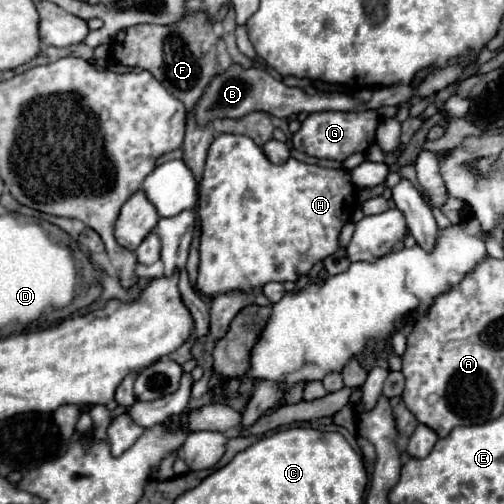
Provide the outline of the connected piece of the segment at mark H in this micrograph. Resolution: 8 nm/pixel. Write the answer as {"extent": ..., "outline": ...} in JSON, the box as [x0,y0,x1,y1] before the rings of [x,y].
{"extent":[195,134,357,296],"outline":[[[221,134],[213,140],[211,148],[209,148],[209,154],[207,154],[207,162],[205,162],[205,170],[203,170],[203,178],[201,178],[201,188],[199,188],[199,208],[197,208],[197,214],[199,214],[199,220],[201,220],[201,244],[199,244],[199,274],[197,274],[197,282],[195,282],[195,288],[205,294],[205,296],[217,296],[217,294],[227,294],[227,292],[259,292],[263,290],[265,284],[269,282],[287,282],[287,280],[293,280],[297,282],[301,276],[307,276],[309,270],[325,260],[327,256],[331,256],[339,244],[337,244],[337,238],[339,238],[339,230],[343,228],[345,222],[351,220],[351,214],[357,206],[357,190],[351,182],[351,174],[349,170],[345,168],[321,168],[321,166],[315,166],[315,164],[303,164],[303,162],[297,162],[295,158],[291,158],[289,162],[285,164],[271,164],[263,150],[249,138],[249,136],[241,136],[241,134]]]}

